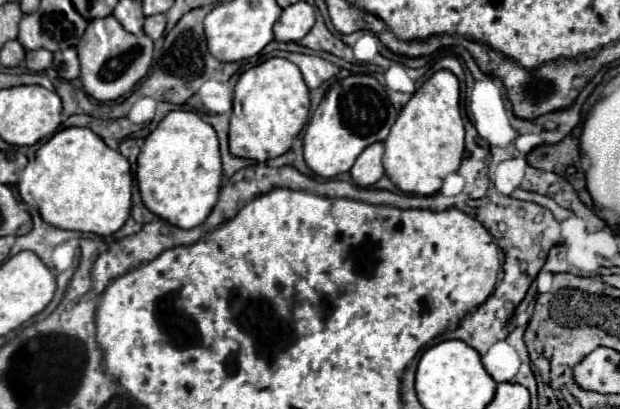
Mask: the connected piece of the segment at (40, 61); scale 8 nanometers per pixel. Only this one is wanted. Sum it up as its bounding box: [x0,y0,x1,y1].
[26,50,52,72]

